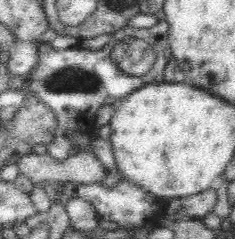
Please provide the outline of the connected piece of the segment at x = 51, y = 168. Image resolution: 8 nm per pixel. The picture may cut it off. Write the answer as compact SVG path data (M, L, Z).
M87 149L77 152L61 162L46 154L29 153L21 156L17 162L19 173L27 176L34 184L44 180L91 184L105 178L105 167L99 159Z

